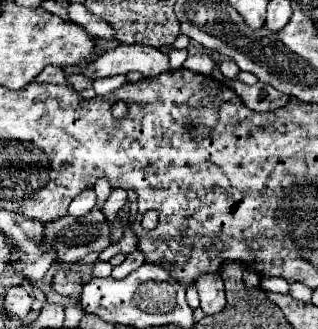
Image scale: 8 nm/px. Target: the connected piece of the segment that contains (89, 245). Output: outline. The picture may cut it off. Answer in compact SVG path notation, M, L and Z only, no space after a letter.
M98 208L84 218L64 216L44 226L44 244L56 252L56 262L60 264L94 264L98 254L110 244L110 222Z

